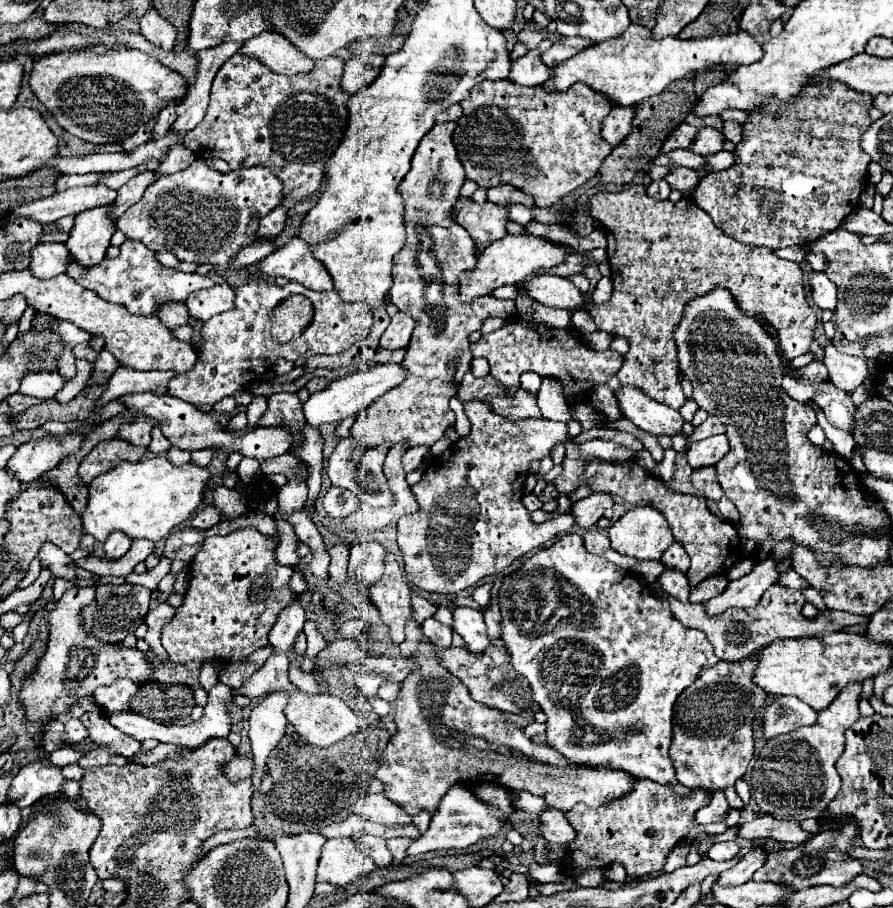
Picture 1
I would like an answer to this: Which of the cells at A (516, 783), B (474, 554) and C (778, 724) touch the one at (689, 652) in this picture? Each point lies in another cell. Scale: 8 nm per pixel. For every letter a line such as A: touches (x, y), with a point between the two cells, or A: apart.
A: touches (591, 764)
B: touches (544, 546)
C: apart

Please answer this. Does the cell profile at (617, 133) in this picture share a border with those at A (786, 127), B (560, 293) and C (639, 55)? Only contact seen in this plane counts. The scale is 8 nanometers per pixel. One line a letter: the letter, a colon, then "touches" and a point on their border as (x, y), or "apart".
A: apart
B: apart
C: touches (623, 105)

